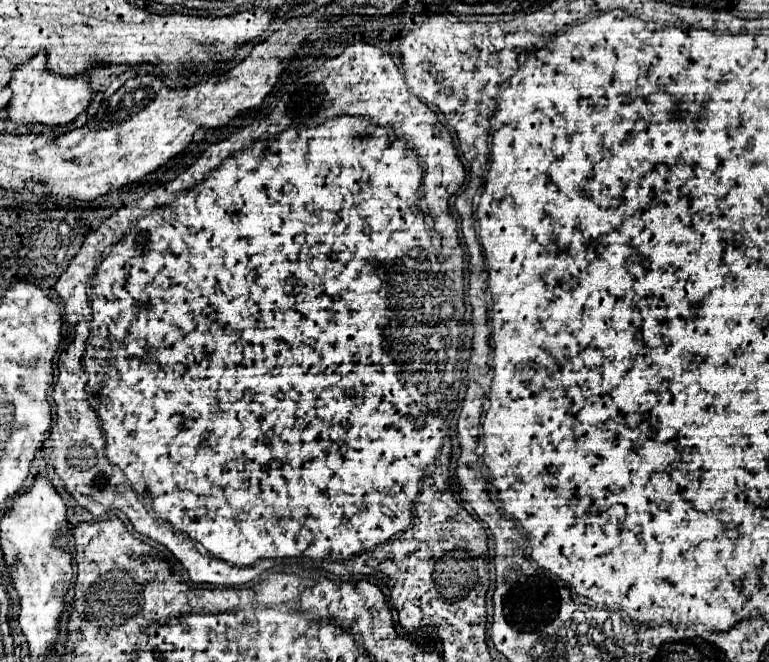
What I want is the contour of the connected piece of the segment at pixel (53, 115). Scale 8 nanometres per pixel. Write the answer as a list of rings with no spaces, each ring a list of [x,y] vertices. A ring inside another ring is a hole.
[[[46,53],[36,55],[32,61],[16,69],[16,75],[8,83],[12,89],[12,99],[8,103],[8,117],[18,123],[44,123],[44,125],[64,125],[74,121],[82,111],[86,111],[92,89],[90,89],[90,75],[84,71],[80,75],[64,77],[56,75],[46,69]]]

